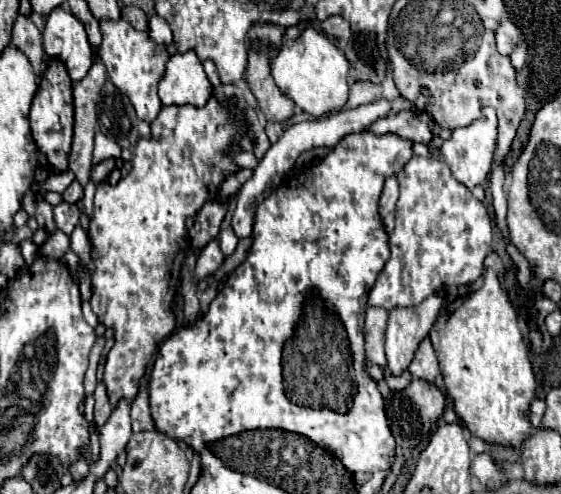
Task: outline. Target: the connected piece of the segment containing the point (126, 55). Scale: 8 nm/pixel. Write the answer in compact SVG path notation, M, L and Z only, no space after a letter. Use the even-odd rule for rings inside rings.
M125 19L101 21L101 33L103 33L103 43L99 55L107 65L109 79L113 81L113 85L117 85L117 89L121 89L121 93L125 93L131 99L137 117L141 121L151 123L163 107L157 95L157 83L161 81L161 73L165 73L165 61L169 61L165 45L157 45L155 41L151 41L147 31L133 29Z

